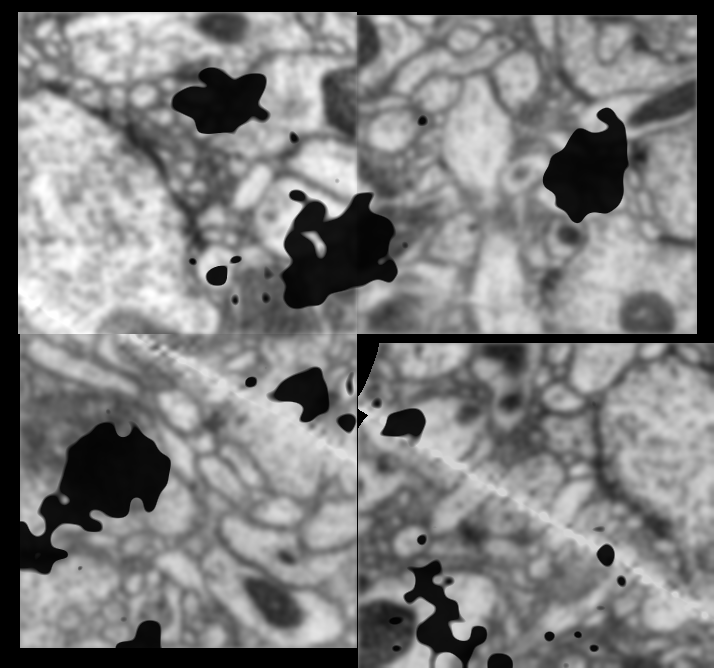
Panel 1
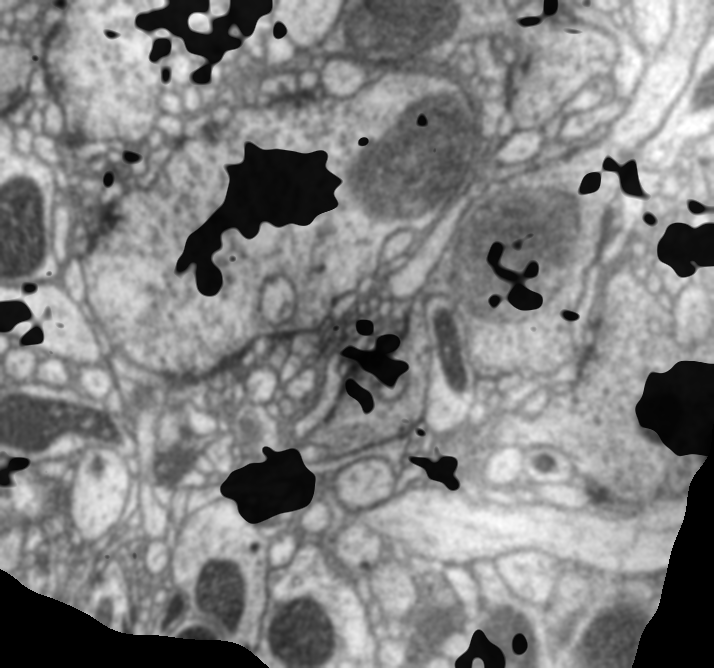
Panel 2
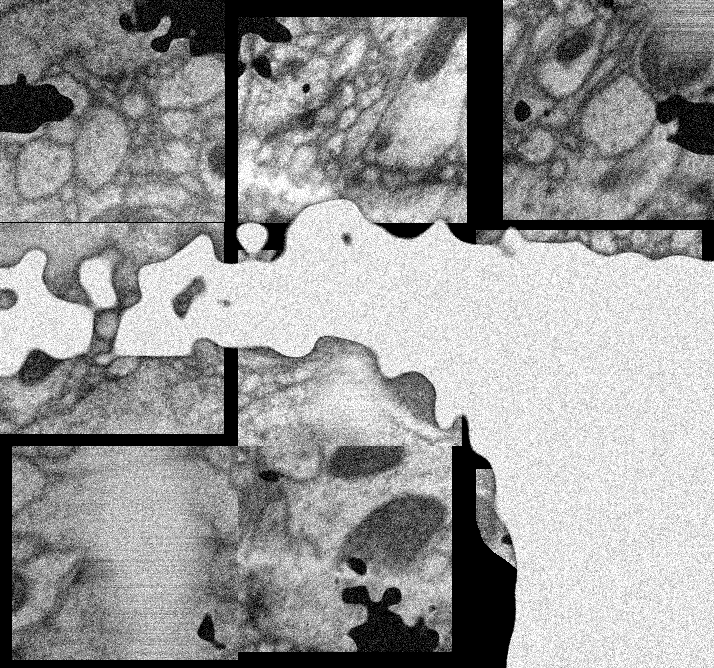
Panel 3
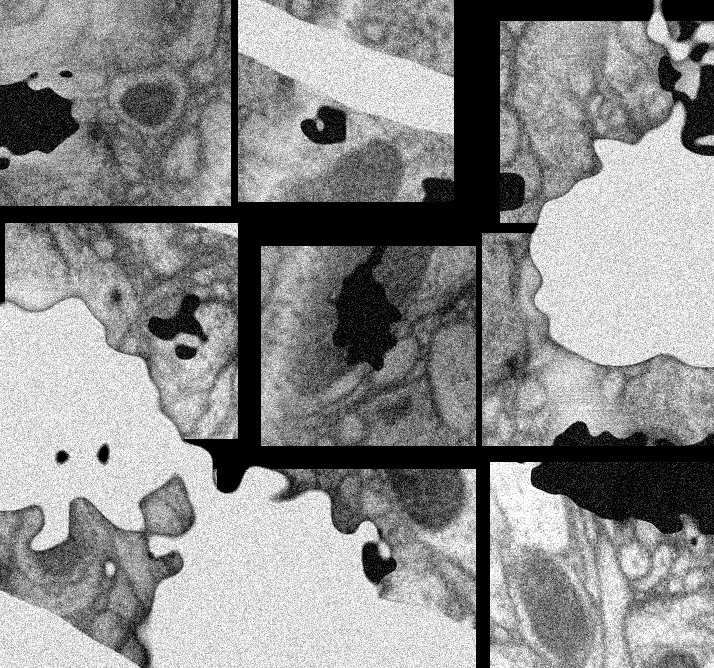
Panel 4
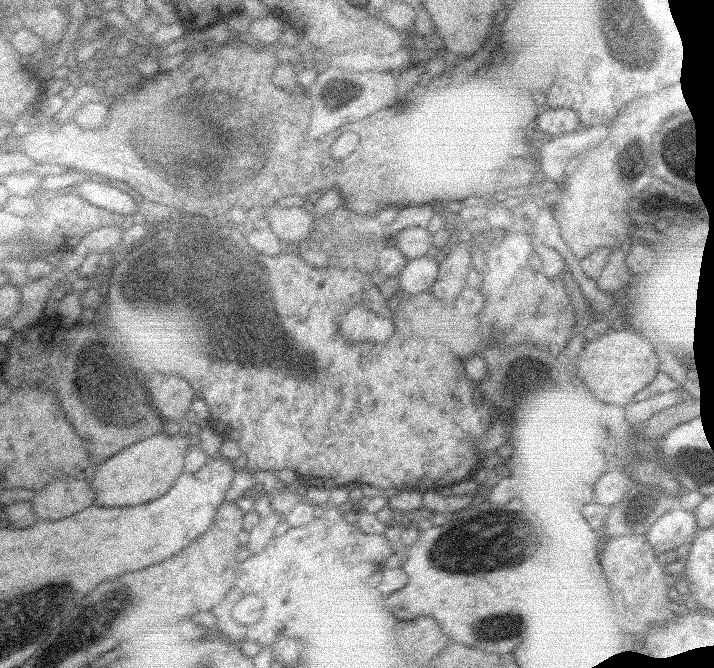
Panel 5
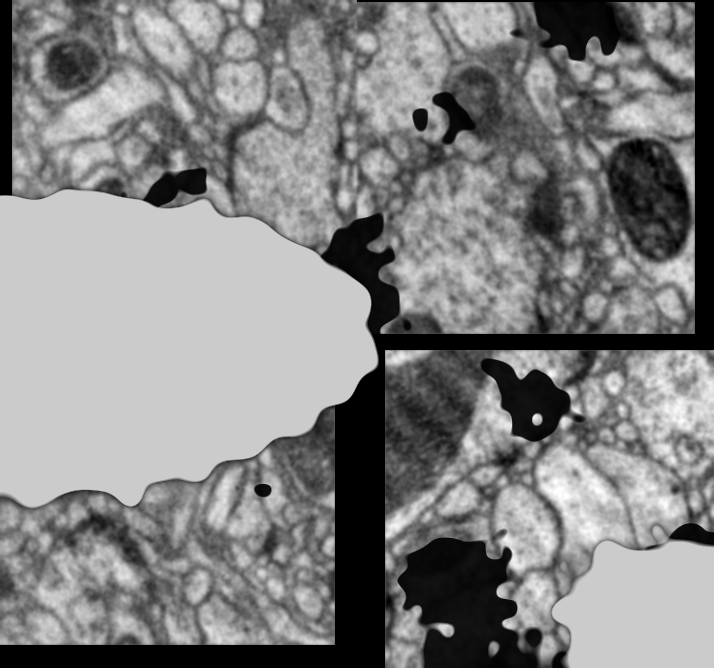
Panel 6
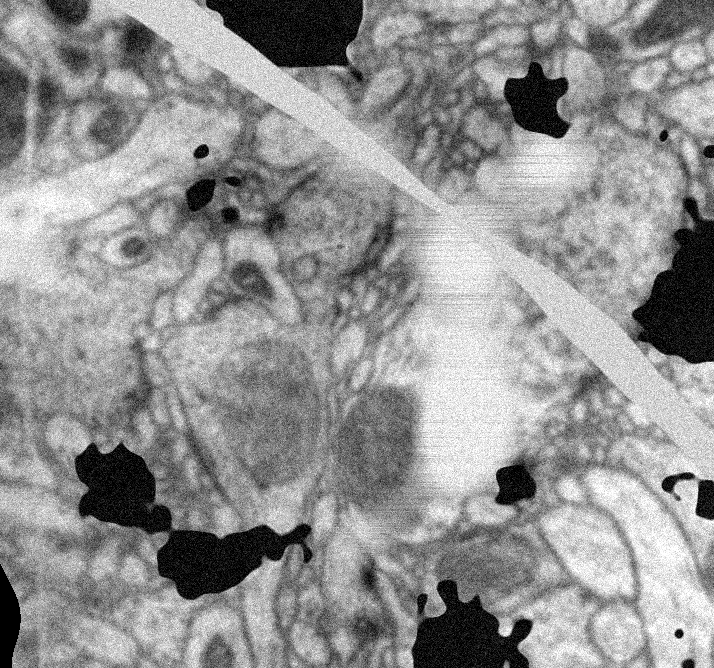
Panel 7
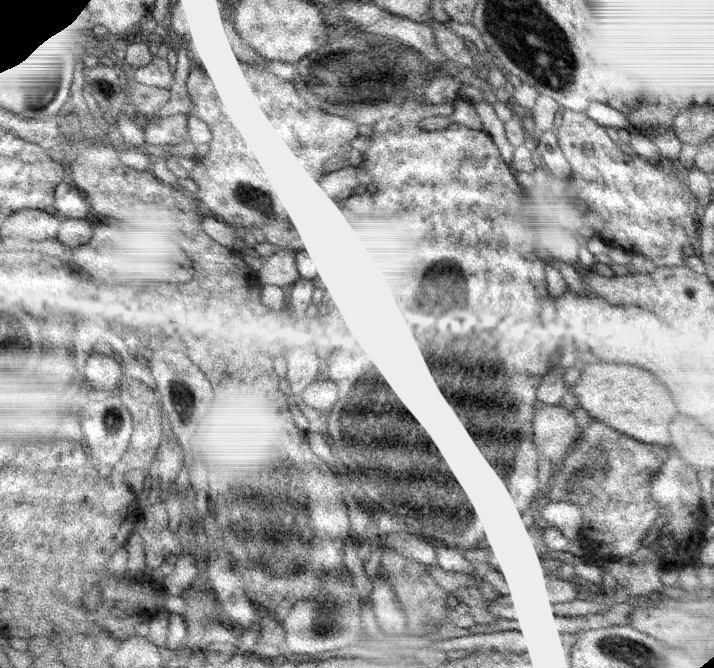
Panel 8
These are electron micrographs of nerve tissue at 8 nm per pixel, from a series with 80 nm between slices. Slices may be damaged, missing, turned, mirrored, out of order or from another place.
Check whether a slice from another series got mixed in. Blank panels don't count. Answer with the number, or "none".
none

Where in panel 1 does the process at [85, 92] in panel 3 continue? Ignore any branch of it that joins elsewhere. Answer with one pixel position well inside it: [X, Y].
[519, 77]

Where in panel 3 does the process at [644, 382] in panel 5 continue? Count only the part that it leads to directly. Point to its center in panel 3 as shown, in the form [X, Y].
[618, 117]

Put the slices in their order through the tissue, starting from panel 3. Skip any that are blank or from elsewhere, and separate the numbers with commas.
3, 4, 8, 6, 5, 7, 2, 1

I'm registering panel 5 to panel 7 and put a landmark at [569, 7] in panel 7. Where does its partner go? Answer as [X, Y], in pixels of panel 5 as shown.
[594, 337]

